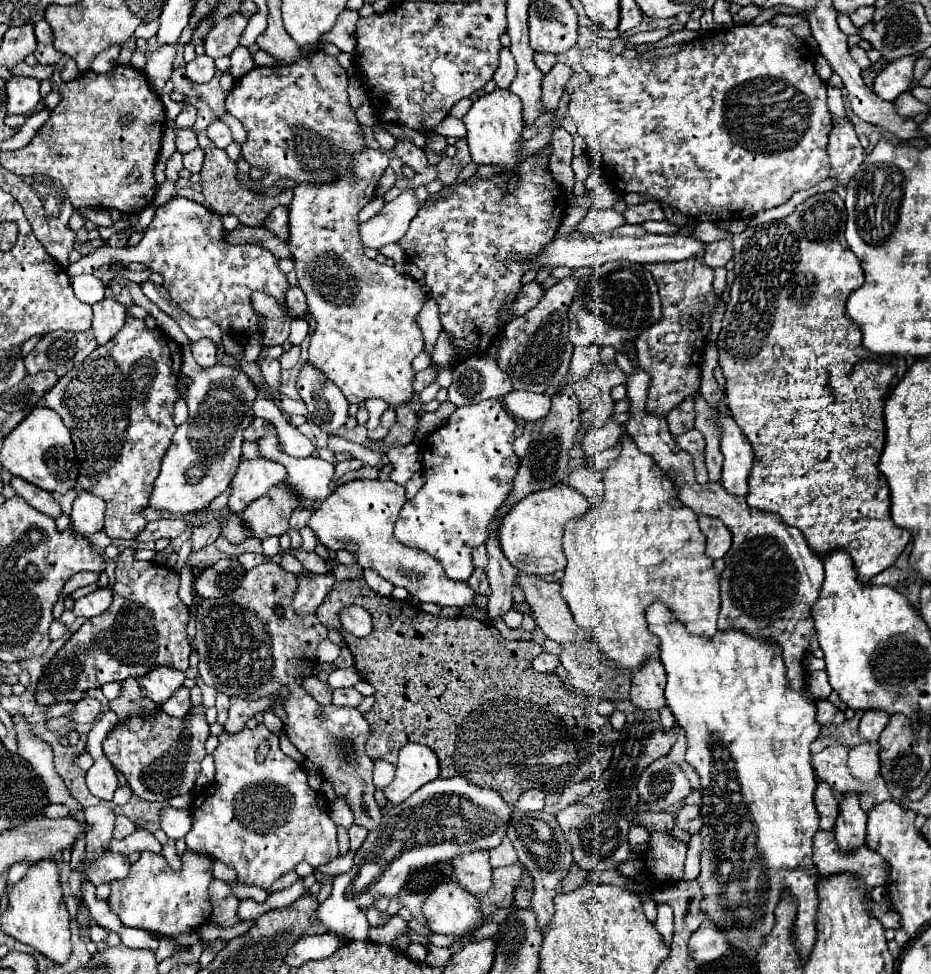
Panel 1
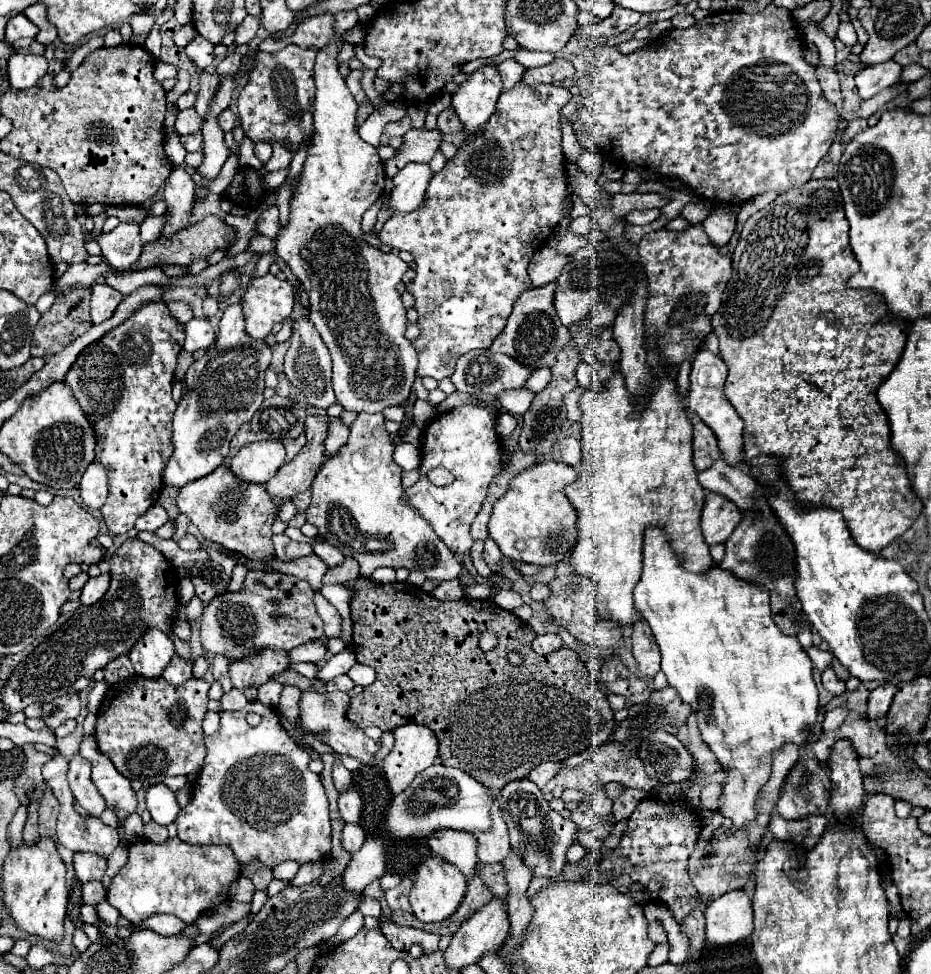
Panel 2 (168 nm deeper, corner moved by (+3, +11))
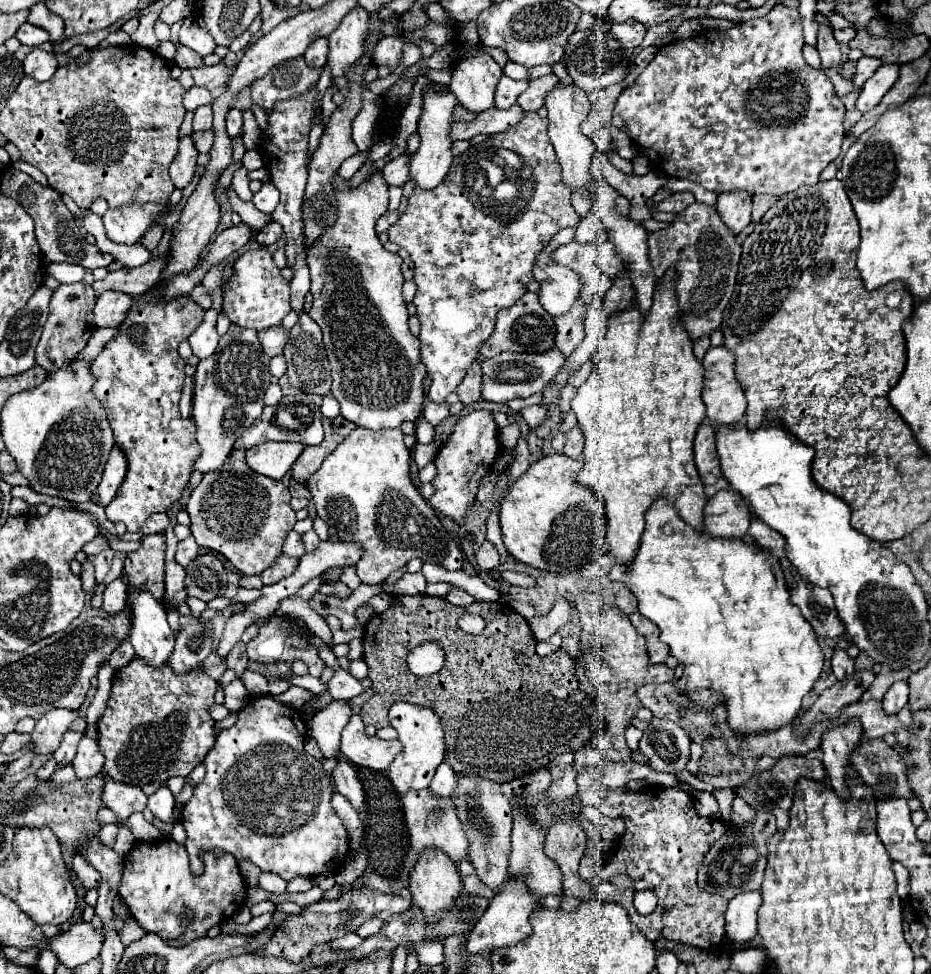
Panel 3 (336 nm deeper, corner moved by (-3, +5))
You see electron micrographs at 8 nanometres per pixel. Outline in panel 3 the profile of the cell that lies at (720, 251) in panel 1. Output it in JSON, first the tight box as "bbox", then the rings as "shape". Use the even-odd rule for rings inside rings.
{"bbox":[718,191,752,235],"shape":[[[726,191],[718,195],[718,213],[722,213],[724,223],[736,235],[750,223],[752,213],[752,197],[746,191]]]}

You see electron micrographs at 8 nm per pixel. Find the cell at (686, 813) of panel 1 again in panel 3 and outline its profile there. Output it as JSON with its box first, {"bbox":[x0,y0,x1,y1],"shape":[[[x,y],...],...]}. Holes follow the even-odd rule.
{"bbox":[732,797,754,827],"shape":[[[736,797],[734,799],[734,805],[732,805],[732,823],[736,827],[742,827],[742,823],[750,823],[754,819],[754,811],[744,803],[744,799]]]}

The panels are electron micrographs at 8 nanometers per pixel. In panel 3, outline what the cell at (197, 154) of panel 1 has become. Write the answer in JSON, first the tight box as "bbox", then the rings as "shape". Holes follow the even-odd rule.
{"bbox":[192,131,214,153],"shape":[[[194,131],[192,133],[194,137],[194,145],[200,153],[208,153],[212,149],[212,143],[214,143],[214,131]]]}

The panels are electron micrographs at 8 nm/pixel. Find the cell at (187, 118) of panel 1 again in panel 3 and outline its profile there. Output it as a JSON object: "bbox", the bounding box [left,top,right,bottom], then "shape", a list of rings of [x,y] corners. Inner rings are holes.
{"bbox":[184,85,210,111],"shape":[[[194,85],[184,95],[184,107],[186,107],[186,111],[196,111],[200,105],[208,105],[208,103],[210,103],[210,91],[206,87]]]}

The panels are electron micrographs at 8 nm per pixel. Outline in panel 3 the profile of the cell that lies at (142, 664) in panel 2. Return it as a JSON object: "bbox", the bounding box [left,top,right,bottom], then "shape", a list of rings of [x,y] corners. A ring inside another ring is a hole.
{"bbox":[130,589,174,667],"shape":[[[132,589],[130,593],[134,593],[130,595],[130,641],[136,655],[152,667],[162,667],[174,649],[174,633],[166,621],[166,609],[144,589]]]}

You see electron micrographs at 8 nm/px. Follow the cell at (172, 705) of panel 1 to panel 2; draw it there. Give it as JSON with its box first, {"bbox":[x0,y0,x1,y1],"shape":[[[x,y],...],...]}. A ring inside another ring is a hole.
{"bbox":[162,657,192,687],"shape":[[[174,657],[168,665],[168,669],[164,669],[162,677],[172,685],[172,687],[180,687],[182,683],[186,683],[192,677],[192,663],[186,663],[180,657]]]}

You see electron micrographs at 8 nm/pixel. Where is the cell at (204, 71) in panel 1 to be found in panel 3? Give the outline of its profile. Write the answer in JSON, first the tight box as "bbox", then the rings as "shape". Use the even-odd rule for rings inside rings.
{"bbox":[180,17,216,57],"shape":[[[190,17],[184,19],[184,23],[180,27],[180,43],[194,49],[200,57],[210,55],[216,49],[216,43],[214,43],[212,35],[206,29],[198,27],[198,23],[194,23],[194,19],[190,19]]]}

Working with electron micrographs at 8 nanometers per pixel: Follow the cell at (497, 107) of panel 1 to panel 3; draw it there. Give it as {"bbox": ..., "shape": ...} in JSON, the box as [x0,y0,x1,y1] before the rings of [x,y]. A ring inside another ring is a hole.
{"bbox":[450,53,502,113],"shape":[[[476,53],[454,65],[450,91],[462,107],[482,113],[494,107],[494,91],[500,77],[502,67],[488,53]]]}

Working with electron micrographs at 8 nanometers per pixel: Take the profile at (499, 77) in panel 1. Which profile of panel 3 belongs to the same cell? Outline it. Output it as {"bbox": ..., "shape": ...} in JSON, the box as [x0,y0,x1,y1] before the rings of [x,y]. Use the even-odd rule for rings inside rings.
{"bbox":[494,77,528,109],"shape":[[[502,77],[498,87],[496,87],[496,97],[494,97],[494,107],[496,109],[510,109],[518,95],[528,87],[528,81],[514,81],[510,77]]]}

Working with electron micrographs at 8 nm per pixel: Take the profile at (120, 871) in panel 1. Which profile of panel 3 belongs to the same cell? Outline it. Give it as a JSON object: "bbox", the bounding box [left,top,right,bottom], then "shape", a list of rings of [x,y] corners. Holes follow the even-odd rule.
{"bbox":[72,855,100,889],"shape":[[[76,855],[76,857],[74,857],[72,869],[76,871],[78,879],[82,881],[82,885],[84,885],[86,889],[96,889],[96,887],[98,887],[98,883],[100,883],[100,875],[98,875],[98,871],[96,871],[96,869],[94,869],[82,855]]]}

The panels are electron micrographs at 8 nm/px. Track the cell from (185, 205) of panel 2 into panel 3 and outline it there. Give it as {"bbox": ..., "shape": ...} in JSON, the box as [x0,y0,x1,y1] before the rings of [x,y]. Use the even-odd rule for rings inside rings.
{"bbox":[170,135,198,189],"shape":[[[192,135],[182,137],[178,143],[178,153],[176,153],[174,161],[170,163],[170,177],[176,187],[184,189],[190,183],[194,169],[196,169],[196,157],[198,157],[198,151],[194,147]]]}

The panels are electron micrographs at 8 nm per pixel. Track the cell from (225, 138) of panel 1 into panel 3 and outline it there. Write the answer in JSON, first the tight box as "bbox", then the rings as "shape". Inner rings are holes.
{"bbox":[226,109,242,137],"shape":[[[230,109],[226,113],[226,133],[230,137],[236,137],[242,133],[242,111],[238,109]]]}

